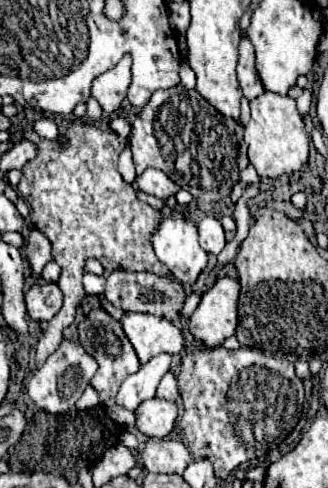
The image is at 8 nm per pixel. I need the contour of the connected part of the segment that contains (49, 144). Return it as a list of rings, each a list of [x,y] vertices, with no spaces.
[[[74,121],[70,131],[72,141],[64,149],[58,141],[40,139],[32,129],[24,135],[38,143],[38,155],[22,167],[18,193],[32,207],[32,225],[52,243],[52,257],[62,267],[58,287],[64,295],[62,309],[48,321],[48,329],[36,345],[36,367],[58,349],[64,327],[74,321],[76,307],[84,299],[82,275],[86,259],[98,259],[106,273],[124,269],[168,275],[168,267],[158,261],[150,243],[150,237],[162,221],[162,213],[142,203],[132,185],[118,173],[118,153],[122,151],[118,135],[82,121]]]

